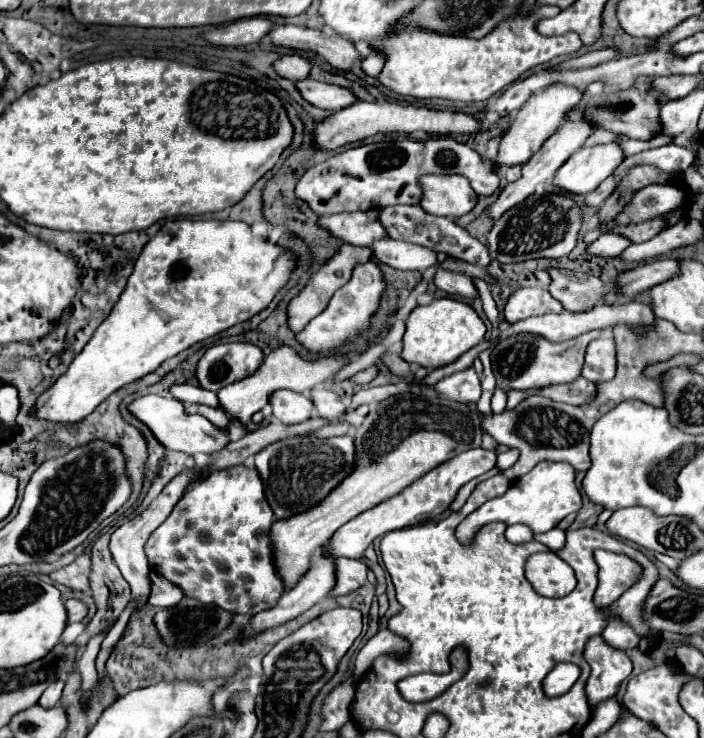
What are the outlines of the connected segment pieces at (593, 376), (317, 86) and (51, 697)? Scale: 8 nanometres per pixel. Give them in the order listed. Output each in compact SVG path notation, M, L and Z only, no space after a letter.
M612 338L592 340L586 348L586 362L582 368L582 376L590 382L612 380L616 374L616 350Z
M312 78L300 80L296 82L296 86L300 88L302 96L318 106L318 108L326 108L326 110L340 110L340 108L348 108L348 104L356 104L358 98L354 96L352 90L336 86L336 84L326 84L326 82L318 82Z
M56 680L56 684L50 684L46 690L44 690L44 696L40 696L40 704L44 708L52 708L58 704L60 696L62 696L62 690L64 690L64 680Z

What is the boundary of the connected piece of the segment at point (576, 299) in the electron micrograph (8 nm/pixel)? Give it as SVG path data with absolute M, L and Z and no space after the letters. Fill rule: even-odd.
M548 268L548 274L552 280L548 292L570 312L588 310L604 298L604 282L596 276L558 268Z

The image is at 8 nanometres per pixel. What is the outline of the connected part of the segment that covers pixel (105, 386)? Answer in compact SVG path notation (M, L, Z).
M170 220L142 250L124 292L108 318L98 326L90 342L72 360L68 370L38 398L34 414L52 422L80 422L118 388L154 372L164 360L206 340L234 324L250 320L268 308L298 268L298 254L254 236L246 222L232 220Z

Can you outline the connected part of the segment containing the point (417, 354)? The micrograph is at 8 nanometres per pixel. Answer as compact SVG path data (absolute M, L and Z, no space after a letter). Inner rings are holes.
M438 298L432 304L416 306L410 312L406 320L402 358L410 364L418 364L428 370L442 368L456 362L464 352L480 344L480 340L484 340L484 334L486 334L486 326L470 304L452 298Z

